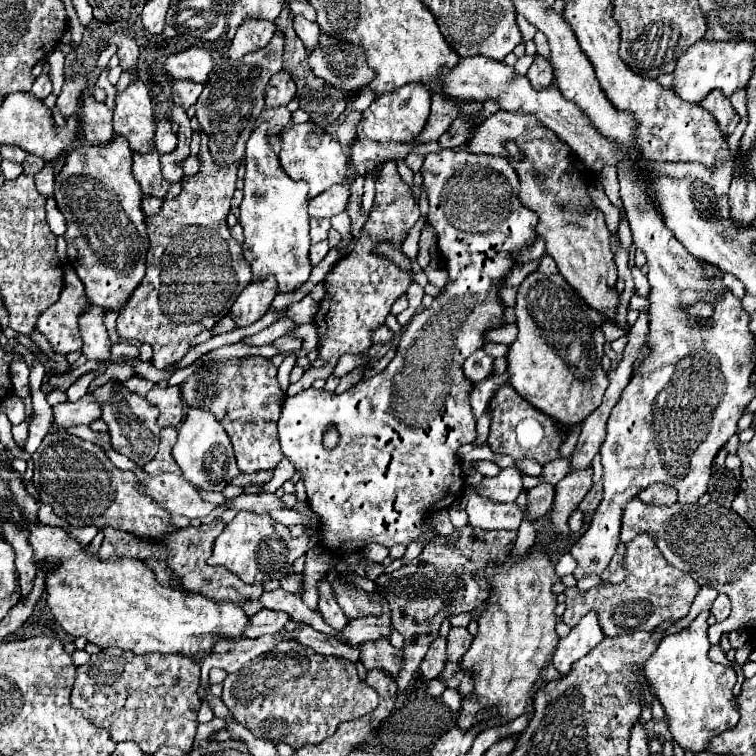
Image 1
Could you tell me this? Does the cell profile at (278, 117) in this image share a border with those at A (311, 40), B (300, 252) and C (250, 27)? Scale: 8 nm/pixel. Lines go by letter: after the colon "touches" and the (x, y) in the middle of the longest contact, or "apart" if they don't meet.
A: apart
B: touches (266, 127)
C: apart

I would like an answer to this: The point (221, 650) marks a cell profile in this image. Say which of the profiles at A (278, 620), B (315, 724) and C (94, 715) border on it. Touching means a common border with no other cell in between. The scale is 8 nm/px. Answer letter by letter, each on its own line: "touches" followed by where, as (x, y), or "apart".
A: touches (262, 635)
B: touches (260, 654)
C: touches (199, 675)

